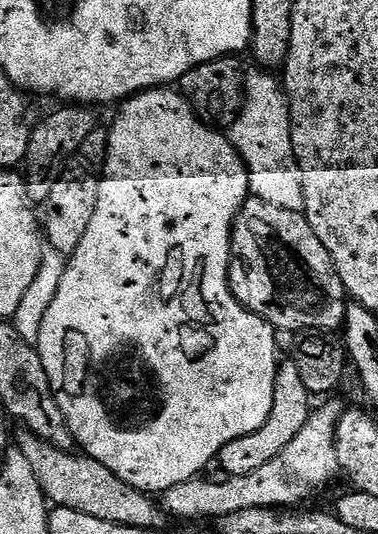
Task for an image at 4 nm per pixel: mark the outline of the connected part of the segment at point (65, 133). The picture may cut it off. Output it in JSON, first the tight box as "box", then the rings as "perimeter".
{"box":[25,103,99,205],"perimeter":[[[71,103],[61,107],[63,108],[55,110],[39,125],[37,123],[31,131],[29,151],[26,152],[25,159],[25,180],[28,197],[35,205],[42,205],[47,201],[53,183],[67,163],[65,161],[78,154],[81,143],[85,143],[86,136],[99,125],[94,114],[96,112],[90,106]]]}

